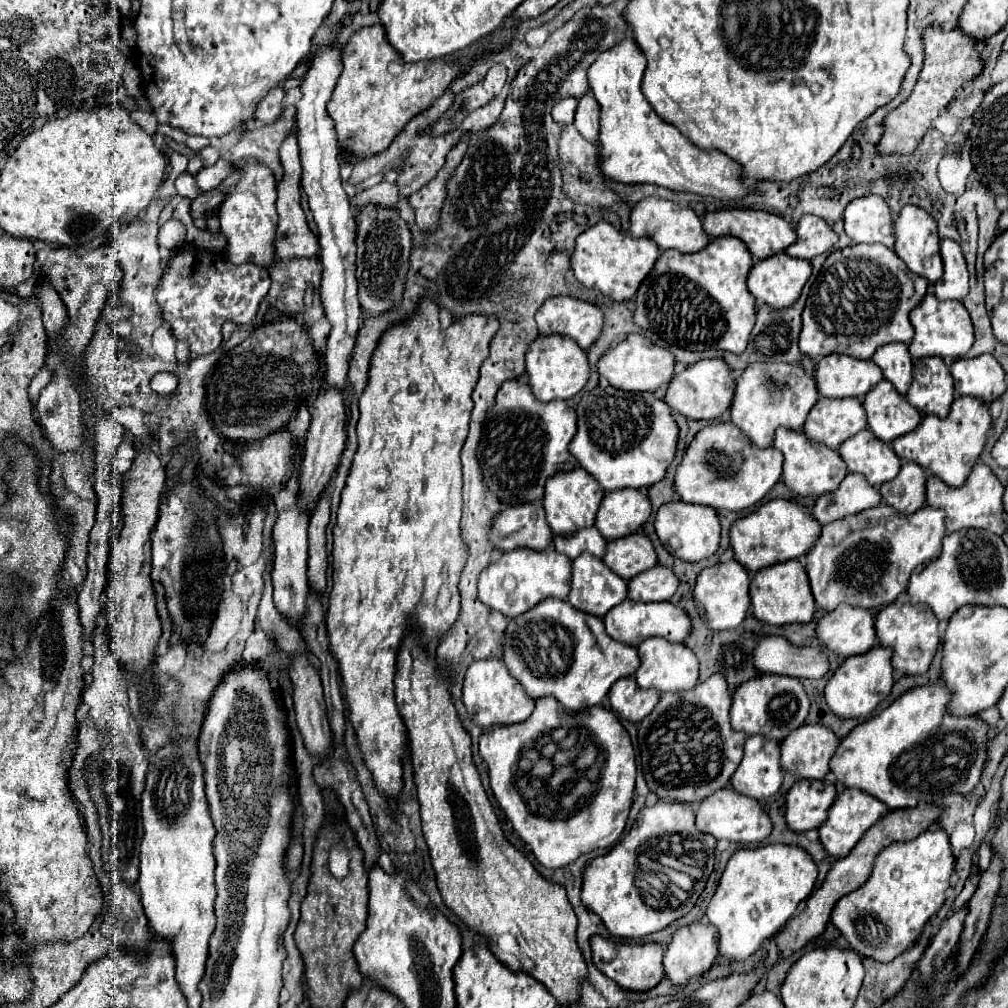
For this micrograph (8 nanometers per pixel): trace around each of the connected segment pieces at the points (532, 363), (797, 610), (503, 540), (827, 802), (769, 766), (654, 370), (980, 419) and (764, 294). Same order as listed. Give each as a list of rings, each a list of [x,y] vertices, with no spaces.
[[[539,335],[531,345],[525,355],[525,365],[527,365],[527,377],[529,377],[529,387],[533,395],[547,403],[553,399],[569,399],[577,395],[589,377],[589,365],[587,365],[587,353],[575,345],[569,337],[563,335]]]
[[[793,559],[785,563],[777,563],[753,575],[749,597],[753,605],[753,615],[769,625],[789,625],[789,623],[809,623],[815,613],[815,601],[811,597],[811,587],[807,581],[807,573],[803,563]]]
[[[539,501],[521,503],[497,513],[491,521],[489,541],[503,553],[515,547],[543,551],[551,543],[551,529],[545,521],[543,505]]]
[[[795,781],[785,797],[787,827],[795,833],[817,829],[835,799],[835,783],[827,781]]]
[[[747,737],[745,755],[731,777],[731,787],[755,801],[771,797],[783,781],[779,757],[777,741],[767,741],[767,737]]]
[[[633,333],[633,335],[627,335],[627,339],[621,341],[615,349],[609,349],[597,361],[597,371],[601,377],[605,377],[617,389],[623,389],[623,391],[657,391],[659,387],[669,383],[669,379],[673,375],[673,365],[675,365],[675,357],[667,349],[653,345],[649,339],[645,339],[639,333]]]
[[[959,397],[953,401],[951,411],[945,419],[931,415],[923,417],[917,429],[893,441],[893,449],[899,459],[913,461],[921,465],[927,473],[939,477],[943,483],[959,487],[967,479],[971,465],[975,465],[977,457],[981,455],[989,427],[991,427],[991,415],[987,411],[987,405],[975,401],[975,397]]]
[[[777,253],[753,263],[747,277],[747,287],[757,301],[767,303],[773,309],[783,309],[797,301],[809,275],[809,261],[789,257],[787,253]]]

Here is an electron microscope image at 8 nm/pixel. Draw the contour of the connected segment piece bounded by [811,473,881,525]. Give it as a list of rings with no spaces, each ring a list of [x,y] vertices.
[[[849,473],[835,493],[825,493],[817,499],[811,515],[819,525],[827,525],[835,519],[855,515],[859,511],[877,507],[881,503],[881,495],[875,487],[867,485],[859,473]]]

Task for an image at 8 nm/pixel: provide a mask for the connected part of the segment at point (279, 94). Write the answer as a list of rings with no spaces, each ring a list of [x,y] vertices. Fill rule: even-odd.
[[[283,87],[271,89],[271,93],[259,103],[259,113],[255,113],[255,119],[267,125],[273,125],[283,113],[283,97],[285,97]]]

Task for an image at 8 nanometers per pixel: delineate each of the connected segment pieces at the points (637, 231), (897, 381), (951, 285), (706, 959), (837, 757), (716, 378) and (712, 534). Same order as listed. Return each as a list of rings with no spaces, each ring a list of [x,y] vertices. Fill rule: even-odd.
[[[647,197],[633,207],[629,233],[633,237],[651,237],[659,245],[661,251],[677,249],[681,253],[695,253],[709,243],[709,237],[705,235],[701,221],[693,209],[689,209],[689,207],[683,209],[677,203],[671,203],[671,201],[659,199],[659,197]]]
[[[905,343],[881,345],[871,357],[875,365],[883,371],[883,377],[895,385],[895,389],[905,395],[911,385],[911,355]]]
[[[943,239],[941,257],[943,257],[943,265],[945,265],[943,277],[939,281],[935,281],[933,295],[939,301],[947,301],[947,299],[963,301],[969,293],[969,273],[967,273],[967,265],[965,265],[961,247],[951,239]]]
[[[691,923],[673,933],[663,955],[665,977],[675,987],[685,987],[693,977],[701,977],[717,959],[715,929],[705,923]]]
[[[925,685],[915,687],[895,699],[885,711],[877,717],[859,723],[837,747],[831,757],[831,773],[837,783],[845,789],[859,789],[867,795],[883,801],[889,809],[915,807],[919,801],[933,803],[945,793],[969,793],[981,777],[987,743],[985,743],[985,725],[975,717],[951,717],[945,707],[949,701],[947,689],[943,685]]]
[[[703,359],[703,361],[697,361],[695,365],[689,365],[681,373],[673,375],[665,393],[665,403],[673,411],[685,415],[687,419],[715,419],[731,405],[733,391],[735,391],[735,381],[725,361]]]
[[[671,501],[659,507],[655,517],[655,531],[661,545],[669,549],[671,555],[679,557],[681,561],[697,563],[701,559],[709,559],[717,551],[721,525],[715,509],[707,509],[701,505],[687,505],[683,501]]]

